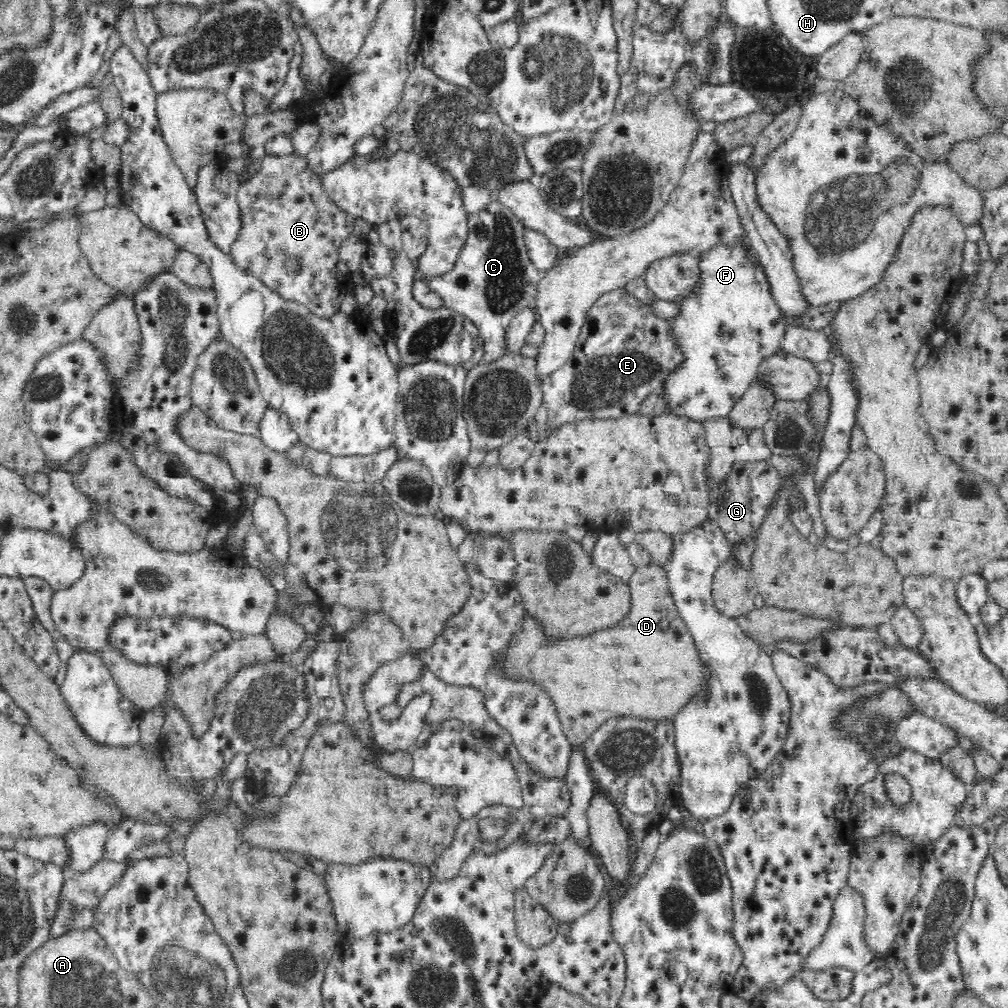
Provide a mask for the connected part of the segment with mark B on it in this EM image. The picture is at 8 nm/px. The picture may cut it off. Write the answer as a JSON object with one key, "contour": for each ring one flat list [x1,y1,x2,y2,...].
{"contour":[[267,154,261,169,251,177,242,179,237,201,241,227,236,240,232,241,229,248,235,264,248,269,282,298,304,304,320,319,338,314,342,300,356,287,353,273,346,264,342,275,336,268,339,246,346,237,353,237,355,218,329,200,321,187,319,175,309,166,307,158,295,154,285,156]]}

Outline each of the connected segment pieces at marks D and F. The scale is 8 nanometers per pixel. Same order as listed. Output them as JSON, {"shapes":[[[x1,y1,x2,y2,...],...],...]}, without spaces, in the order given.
{"shapes":[[[653,563,636,568,626,581,629,586,629,611,617,625,588,637,547,644,540,625,526,614,521,632,506,652,504,673,518,675,522,679,532,679,548,689,550,697,554,699,562,729,571,745,580,746,607,720,620,716,644,720,673,720,694,698,710,696,710,674,714,672,710,672,710,665,702,661,695,638,676,607,668,576,664,567]],[[716,246,700,257,702,282,690,299,678,301,682,314,672,321,676,341,680,343,686,360,682,366,664,382,659,390,666,399,668,410,677,415,688,416,693,421,704,422,714,417,726,417,748,390,762,357,779,352,779,340,788,324,769,291,767,276,756,261,747,260,745,246]]]}

